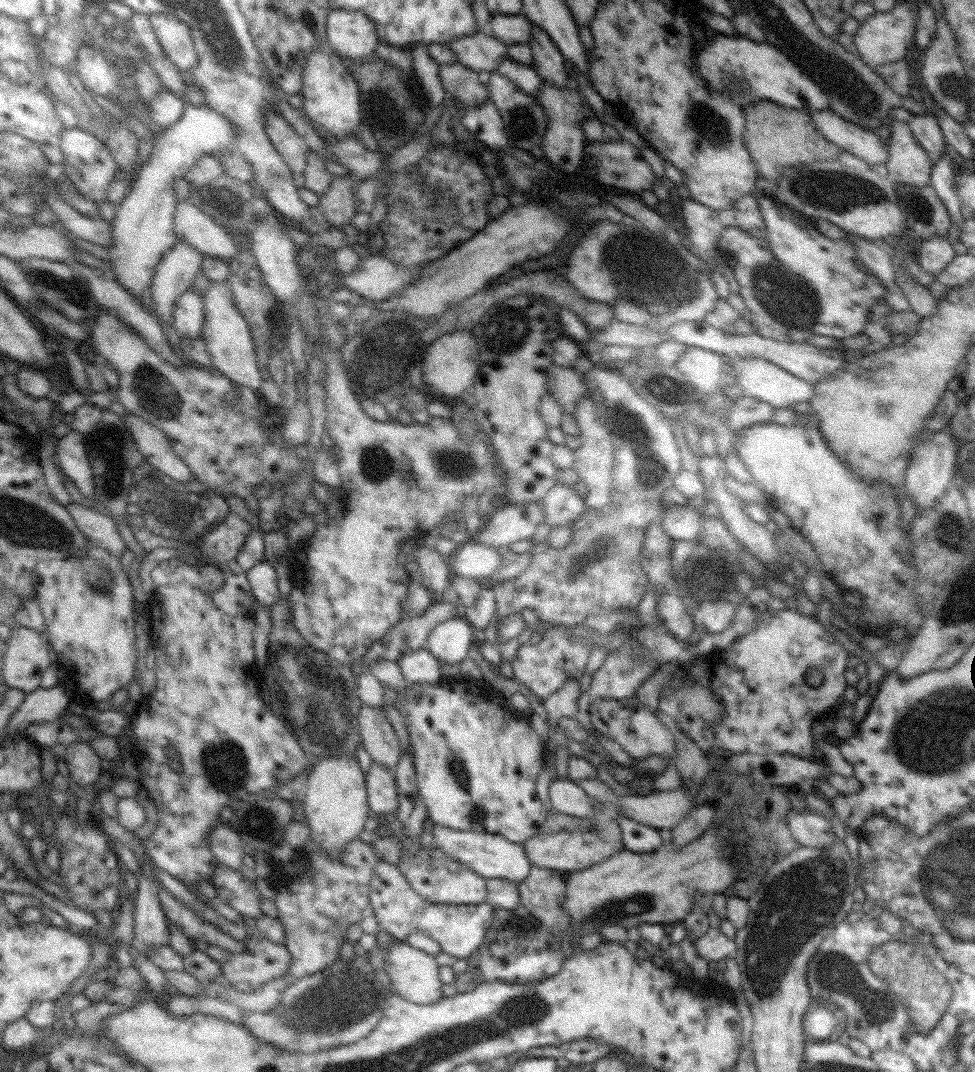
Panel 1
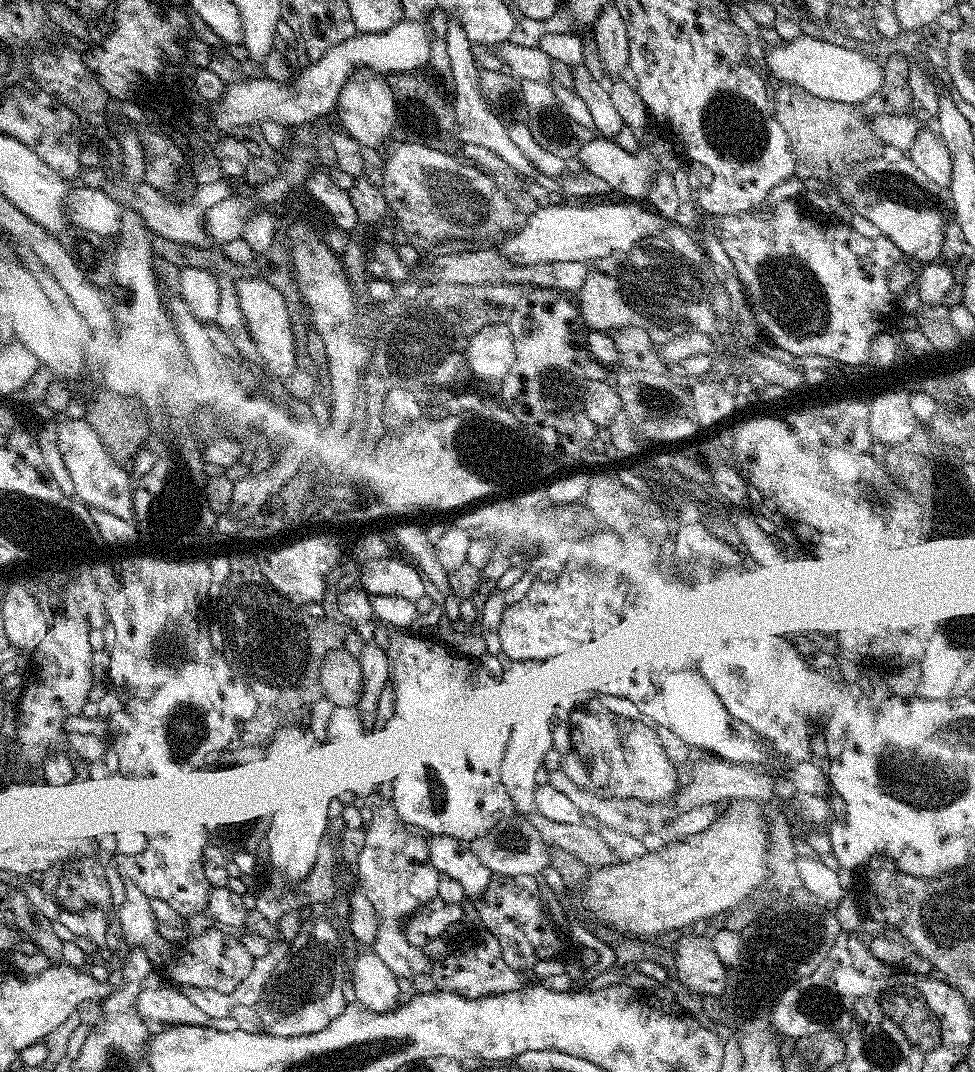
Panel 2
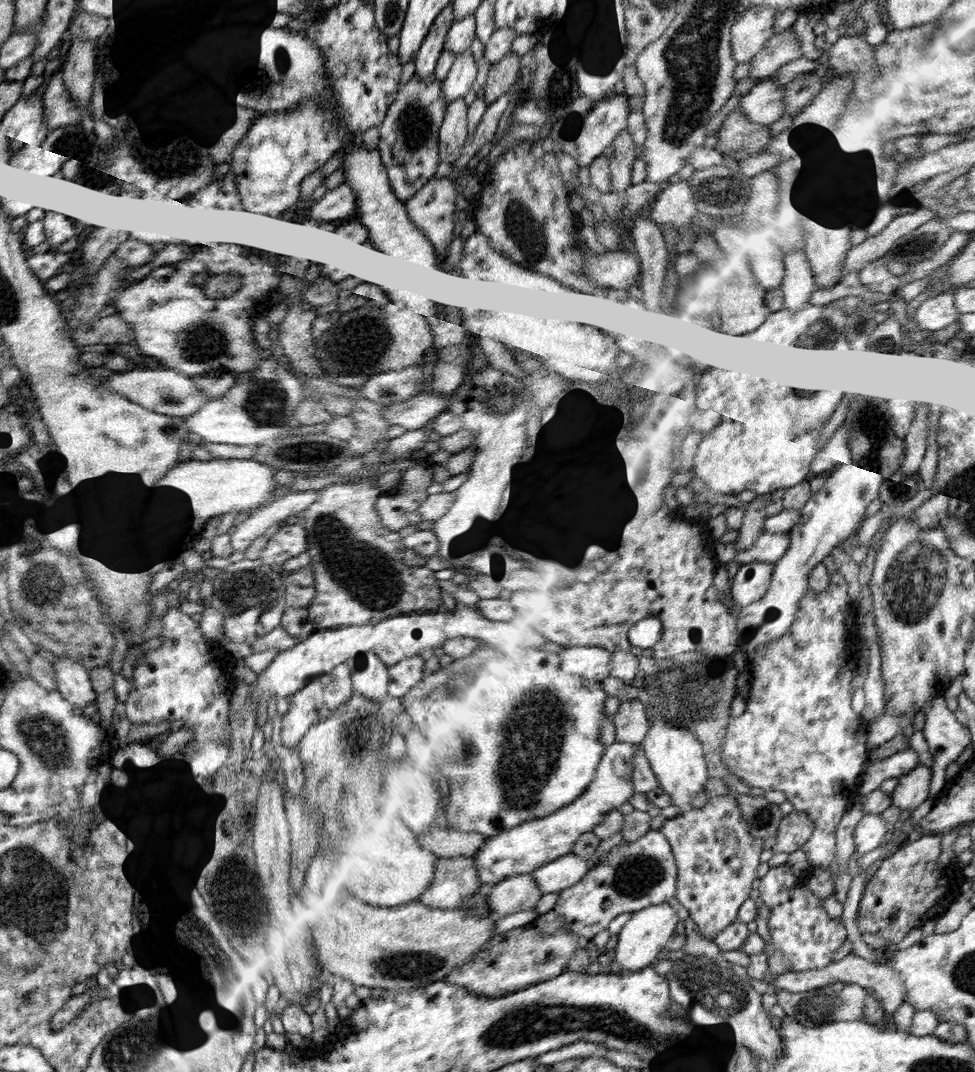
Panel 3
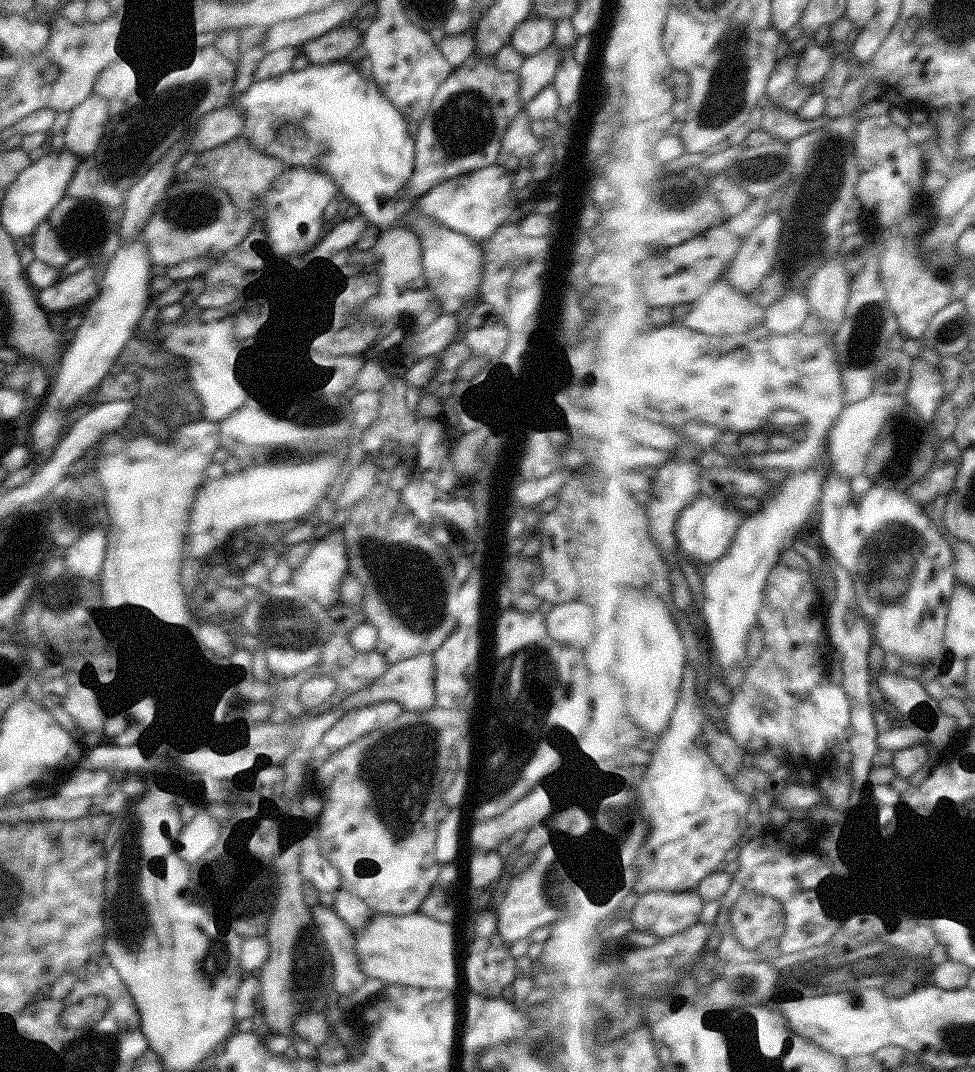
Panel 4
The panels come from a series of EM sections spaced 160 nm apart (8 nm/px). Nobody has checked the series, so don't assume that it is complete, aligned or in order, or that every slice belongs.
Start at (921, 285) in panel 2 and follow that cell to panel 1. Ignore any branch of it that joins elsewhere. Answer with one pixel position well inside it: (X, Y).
(934, 253)

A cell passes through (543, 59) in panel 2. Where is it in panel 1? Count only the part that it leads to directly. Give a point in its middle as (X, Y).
(479, 53)

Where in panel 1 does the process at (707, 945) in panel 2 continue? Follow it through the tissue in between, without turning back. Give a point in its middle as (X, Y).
(713, 946)

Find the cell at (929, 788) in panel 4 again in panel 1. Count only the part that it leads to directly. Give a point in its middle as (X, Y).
(16, 767)

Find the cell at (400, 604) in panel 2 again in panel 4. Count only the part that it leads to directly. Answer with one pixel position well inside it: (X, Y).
(570, 623)

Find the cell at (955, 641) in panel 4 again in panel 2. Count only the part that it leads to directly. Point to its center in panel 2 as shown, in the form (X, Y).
(23, 623)

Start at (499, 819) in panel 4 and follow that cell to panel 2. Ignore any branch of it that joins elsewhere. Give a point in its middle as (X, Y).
(451, 858)

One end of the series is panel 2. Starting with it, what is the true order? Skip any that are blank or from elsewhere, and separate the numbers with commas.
2, 1, 3, 4

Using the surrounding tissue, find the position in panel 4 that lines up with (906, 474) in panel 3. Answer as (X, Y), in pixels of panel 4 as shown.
(922, 470)

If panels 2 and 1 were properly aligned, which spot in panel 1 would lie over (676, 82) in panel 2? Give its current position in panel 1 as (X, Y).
(646, 70)

